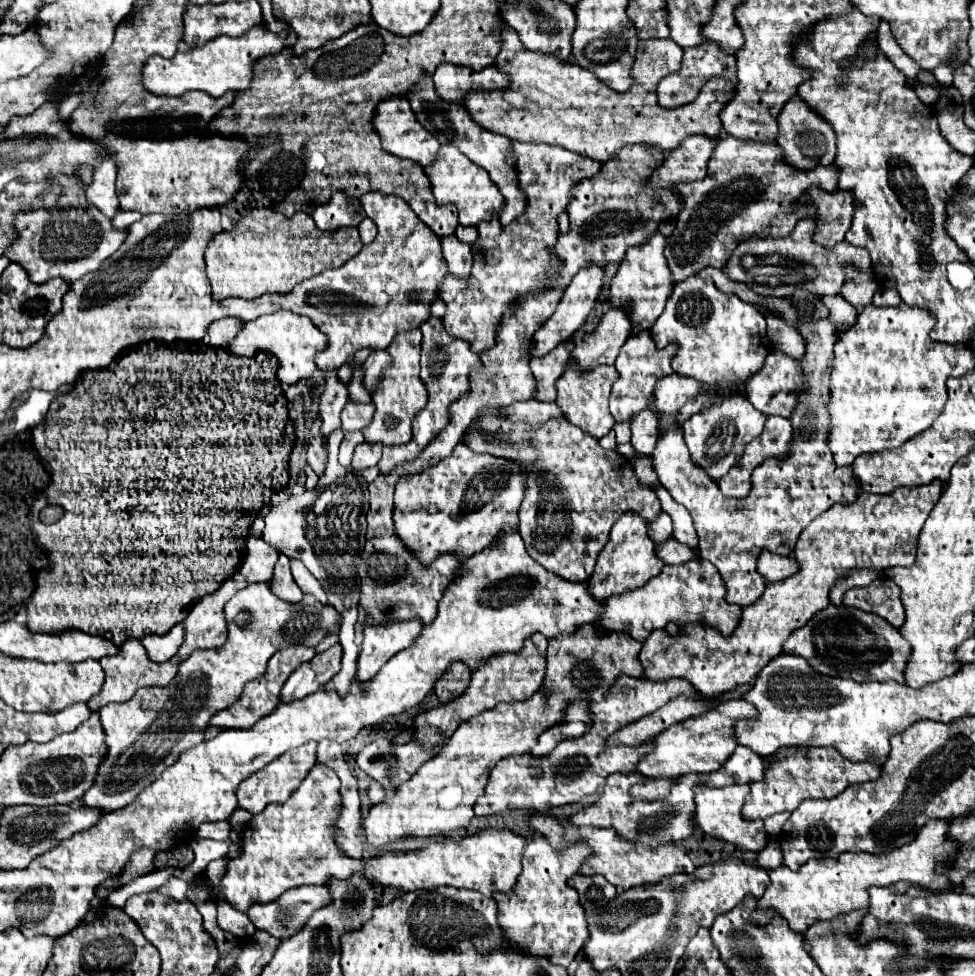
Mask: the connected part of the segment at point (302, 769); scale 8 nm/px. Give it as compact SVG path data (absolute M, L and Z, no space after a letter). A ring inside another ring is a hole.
M305 743L299 749L285 751L285 755L281 755L279 759L275 759L273 763L269 763L261 771L253 773L249 779L245 779L239 785L239 791L237 791L239 807L249 811L249 813L261 813L269 803L277 803L277 801L283 803L283 801L287 801L289 795L301 785L301 781L311 771L313 759L315 759L315 747L317 747L317 743Z

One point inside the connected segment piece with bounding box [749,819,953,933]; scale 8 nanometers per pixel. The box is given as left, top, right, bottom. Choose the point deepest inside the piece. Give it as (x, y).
(824, 888)

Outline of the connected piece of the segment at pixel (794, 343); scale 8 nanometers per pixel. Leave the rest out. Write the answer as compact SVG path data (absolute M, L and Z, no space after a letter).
M767 313L767 337L775 345L775 349L783 351L785 355L793 359L805 357L805 339L801 337L801 333L771 313Z

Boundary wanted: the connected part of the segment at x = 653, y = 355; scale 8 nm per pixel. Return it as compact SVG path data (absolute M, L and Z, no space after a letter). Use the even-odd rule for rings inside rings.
M647 331L627 339L627 343L621 347L617 363L615 363L615 367L619 371L619 379L615 381L611 399L609 399L611 415L615 417L615 421L629 421L631 415L635 415L647 407L647 401L653 395L655 383L673 373L671 359L673 359L673 347L665 347L665 351L657 351L657 347L655 347L653 339L649 339Z

